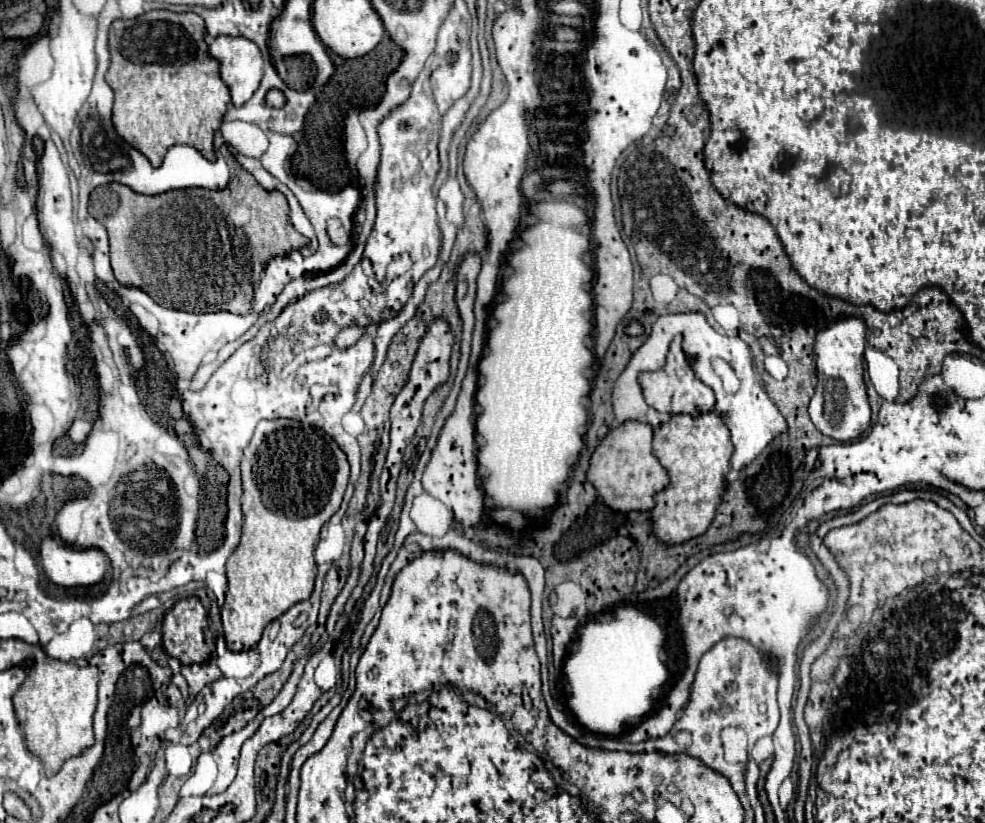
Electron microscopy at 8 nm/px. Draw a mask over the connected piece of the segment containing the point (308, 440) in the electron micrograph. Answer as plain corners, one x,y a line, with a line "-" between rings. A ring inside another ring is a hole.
277,418
277,420
263,420
257,428
263,426
263,442
255,452
255,442
245,448
245,456
241,460
241,482
243,482
243,534
241,544
229,556
227,568
227,592
225,604
221,608
223,618
223,632
227,648
233,652
251,650
261,640
263,628
287,612
293,604
307,600
313,592
313,582
317,574
317,564
313,558
315,546
319,542
319,532
323,524
339,510
347,482
349,482
349,462
345,452
339,444
319,428
303,426
299,420

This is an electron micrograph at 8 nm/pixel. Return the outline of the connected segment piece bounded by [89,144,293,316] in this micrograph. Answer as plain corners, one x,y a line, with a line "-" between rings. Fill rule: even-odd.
223,144
221,154
231,168
231,182
225,190
207,188
183,188
157,196
145,196
133,192
129,186
111,182
91,192
89,212
109,232
111,244
111,268
119,284
129,288
141,288
159,306
183,310
183,312
233,312
249,314
253,306
253,286
259,282
263,268
271,258
287,254
293,246
289,242
287,200
279,190
265,190
255,178
233,158
-
243,208
243,218
233,218
233,210

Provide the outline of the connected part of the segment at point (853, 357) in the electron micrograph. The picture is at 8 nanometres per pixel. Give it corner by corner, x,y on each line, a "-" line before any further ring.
855,316
841,318
815,336
817,388
809,404
809,416
825,436
831,436
841,442
861,436
871,422
871,408
863,382
865,342
867,326
861,318

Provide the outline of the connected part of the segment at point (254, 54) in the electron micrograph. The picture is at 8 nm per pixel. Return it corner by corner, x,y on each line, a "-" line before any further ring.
217,36
209,46
209,54
221,64
221,78
229,88
231,102
243,106
259,88
263,76
263,60
257,44
247,38

